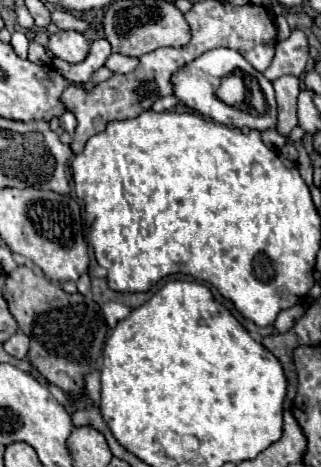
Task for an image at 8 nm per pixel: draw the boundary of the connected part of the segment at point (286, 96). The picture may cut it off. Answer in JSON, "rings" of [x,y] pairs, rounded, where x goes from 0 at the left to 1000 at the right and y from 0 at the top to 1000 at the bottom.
{"rings":[[[872,163],[847,176],[847,184],[854,184],[854,197],[860,197],[860,218],[866,218],[860,283],[872,283],[872,274],[928,270],[922,210],[928,210],[928,197],[935,197],[935,171],[922,163]]]}

